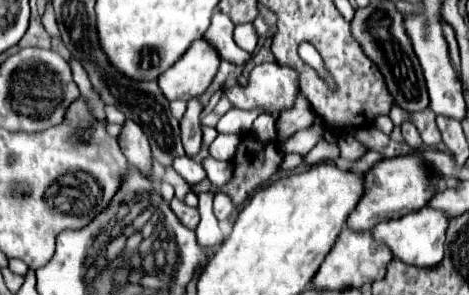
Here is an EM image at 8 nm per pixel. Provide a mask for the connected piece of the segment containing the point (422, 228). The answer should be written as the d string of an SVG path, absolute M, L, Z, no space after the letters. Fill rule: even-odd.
M423 206L417 212L411 212L403 218L381 222L373 228L373 234L379 242L387 244L389 250L393 252L395 258L403 260L405 264L411 266L437 266L443 260L443 244L445 244L445 232L449 228L451 216L437 210L437 208L427 208Z

